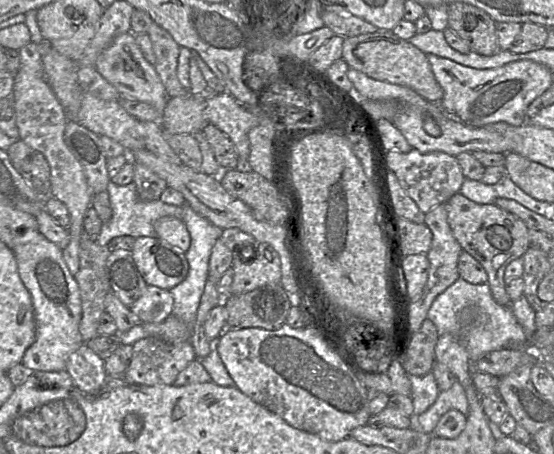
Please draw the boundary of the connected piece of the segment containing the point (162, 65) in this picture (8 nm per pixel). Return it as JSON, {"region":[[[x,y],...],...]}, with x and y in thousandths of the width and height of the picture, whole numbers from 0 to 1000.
{"region":[[[274,48],[267,70],[282,126],[280,154],[298,192],[305,216],[336,211],[338,200],[319,170],[325,101],[309,75]]]}

